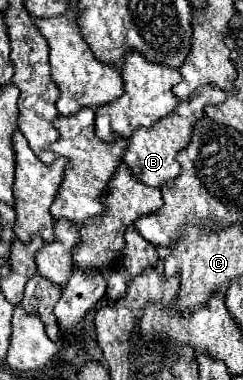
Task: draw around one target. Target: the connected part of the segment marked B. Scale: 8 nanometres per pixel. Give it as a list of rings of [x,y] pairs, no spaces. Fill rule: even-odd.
[[[203,87],[191,101],[179,103],[177,111],[173,111],[173,115],[167,115],[167,119],[161,119],[153,125],[151,131],[135,131],[133,137],[129,137],[129,145],[127,145],[127,153],[123,157],[123,163],[131,169],[133,177],[149,187],[165,187],[169,183],[173,183],[179,175],[181,175],[181,165],[175,161],[175,157],[189,145],[191,141],[191,133],[197,125],[197,121],[201,121],[205,117],[205,105],[219,105],[227,99],[225,91],[217,91],[217,87]]]

